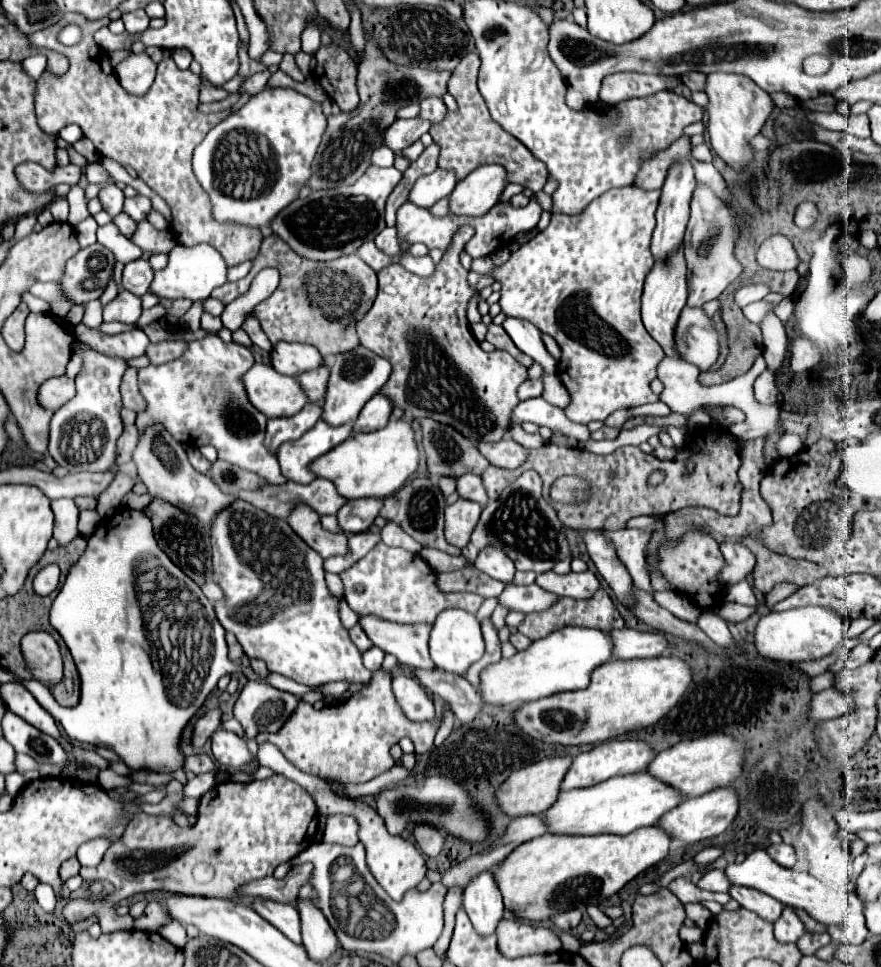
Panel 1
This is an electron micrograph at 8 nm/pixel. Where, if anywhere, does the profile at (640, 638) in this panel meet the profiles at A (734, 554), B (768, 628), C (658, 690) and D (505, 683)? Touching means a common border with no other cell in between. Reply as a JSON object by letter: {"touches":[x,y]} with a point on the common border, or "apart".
{"A":"apart","B":"apart","C":{"touches":[639,658]},"D":{"touches":[611,645]}}

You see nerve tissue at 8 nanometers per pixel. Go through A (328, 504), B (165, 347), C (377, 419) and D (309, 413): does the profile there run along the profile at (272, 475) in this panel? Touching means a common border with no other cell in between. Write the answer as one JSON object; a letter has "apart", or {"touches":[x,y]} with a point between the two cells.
{"A":{"touches":[276,483]},"B":{"touches":[172,360]},"C":"apart","D":{"touches":[264,439]}}

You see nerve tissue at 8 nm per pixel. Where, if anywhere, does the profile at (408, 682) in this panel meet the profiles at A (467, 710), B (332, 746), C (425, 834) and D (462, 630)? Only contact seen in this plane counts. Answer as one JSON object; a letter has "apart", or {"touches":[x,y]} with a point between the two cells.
{"A":{"touches":[420,683]},"B":{"touches":[402,708]},"C":"apart","D":"apart"}

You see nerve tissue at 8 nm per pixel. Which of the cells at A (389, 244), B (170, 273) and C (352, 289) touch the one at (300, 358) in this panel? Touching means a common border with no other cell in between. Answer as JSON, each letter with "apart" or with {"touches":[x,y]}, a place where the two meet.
{"A":"apart","B":"apart","C":{"touches":[304,343]}}

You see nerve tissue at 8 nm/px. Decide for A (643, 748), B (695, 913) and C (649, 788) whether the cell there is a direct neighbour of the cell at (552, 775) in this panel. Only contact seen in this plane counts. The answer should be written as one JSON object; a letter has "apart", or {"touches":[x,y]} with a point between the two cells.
{"A":{"touches":[566,772]},"B":"apart","C":{"touches":[553,803]}}

